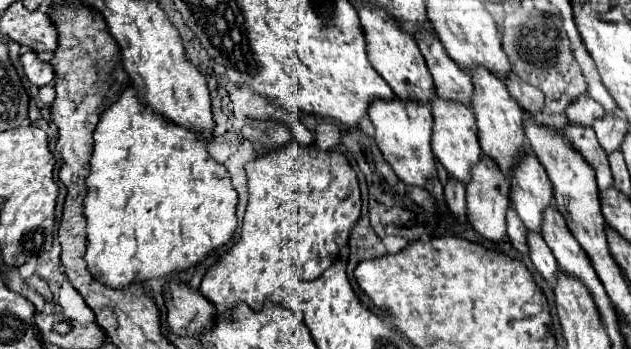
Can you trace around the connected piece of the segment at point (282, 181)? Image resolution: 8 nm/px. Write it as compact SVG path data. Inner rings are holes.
M291 142L275 152L259 154L253 162L247 162L245 170L249 178L249 202L241 226L241 240L205 274L199 292L215 306L229 310L239 302L245 302L257 312L265 304L283 306L291 282L317 280L339 256L343 256L351 228L361 214L361 196L355 170L345 156L335 150L323 152L317 146L303 148L297 142Z

